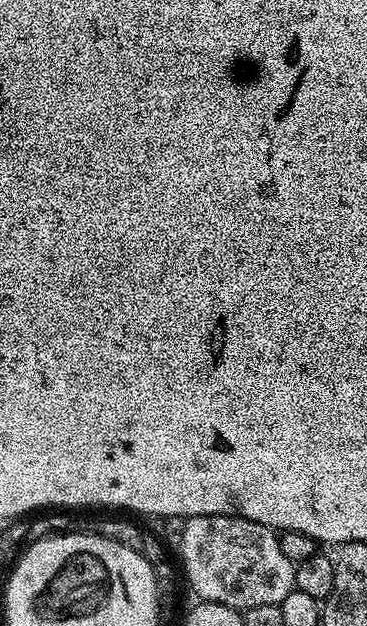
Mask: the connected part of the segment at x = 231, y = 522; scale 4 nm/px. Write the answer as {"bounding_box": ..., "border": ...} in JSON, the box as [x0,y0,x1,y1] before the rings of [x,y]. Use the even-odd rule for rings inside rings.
{"bounding_box":[181,516,296,610],"border":[[[191,516],[184,521],[185,529],[181,532],[181,564],[185,567],[185,576],[189,579],[189,584],[198,592],[202,601],[210,600],[216,604],[222,604],[228,608],[244,610],[251,606],[271,606],[272,604],[281,604],[287,594],[295,591],[295,574],[296,567],[291,562],[291,558],[286,558],[283,550],[279,546],[279,536],[276,531],[259,522],[251,522],[242,516]]]}

